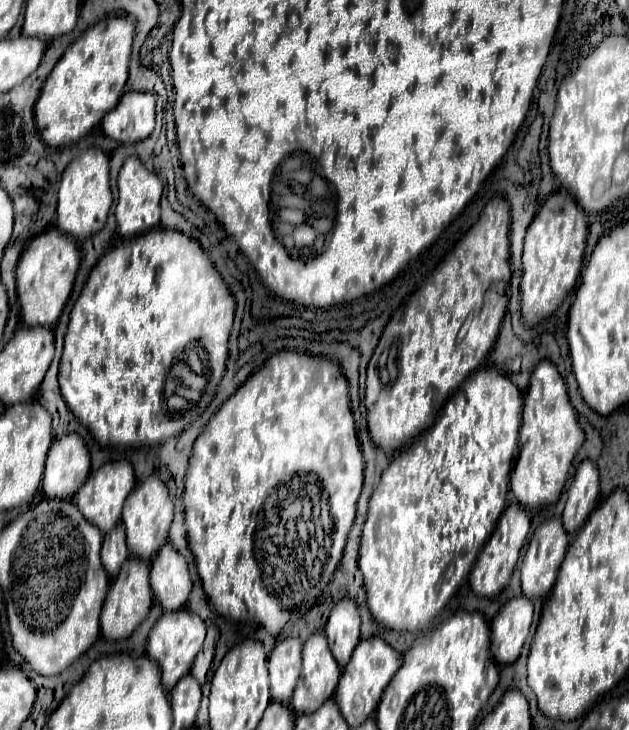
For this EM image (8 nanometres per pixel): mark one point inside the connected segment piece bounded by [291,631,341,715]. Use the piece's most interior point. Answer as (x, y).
(320, 676)

